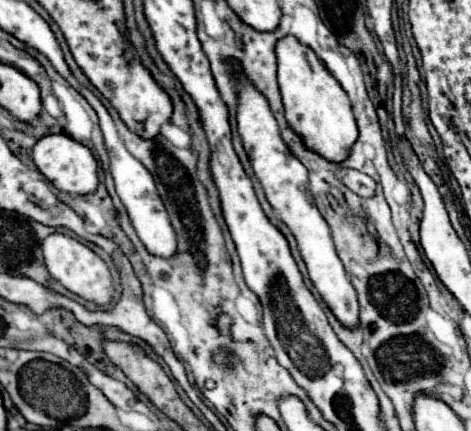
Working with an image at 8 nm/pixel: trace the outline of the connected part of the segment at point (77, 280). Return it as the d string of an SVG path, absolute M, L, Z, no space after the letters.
M54 232L42 240L42 252L44 252L44 262L46 262L48 272L70 292L74 292L90 302L96 302L96 304L106 304L108 300L112 300L114 288L112 288L112 276L108 272L108 266L86 244L82 244L80 240L68 236L68 234Z

